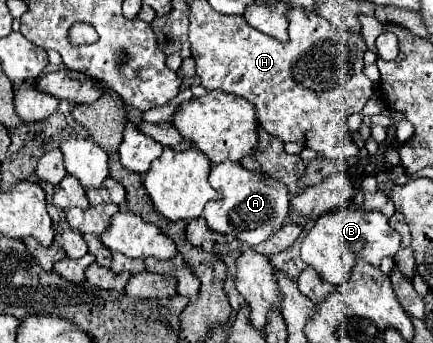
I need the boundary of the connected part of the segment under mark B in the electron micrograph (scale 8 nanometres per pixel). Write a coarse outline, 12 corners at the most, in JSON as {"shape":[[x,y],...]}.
{"shape":[[344,204],[316,218],[302,260],[338,288],[356,258],[380,266],[400,234]]}

